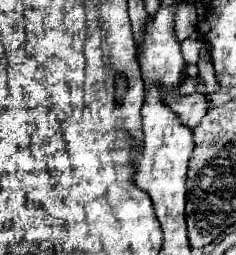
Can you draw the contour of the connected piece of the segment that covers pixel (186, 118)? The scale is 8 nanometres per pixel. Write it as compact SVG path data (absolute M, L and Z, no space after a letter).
M162 93L160 99L166 107L170 107L178 115L180 123L184 123L184 127L190 129L194 129L200 123L200 119L208 113L206 97L200 93L192 93L188 97L180 97L178 93L168 93L168 95Z

